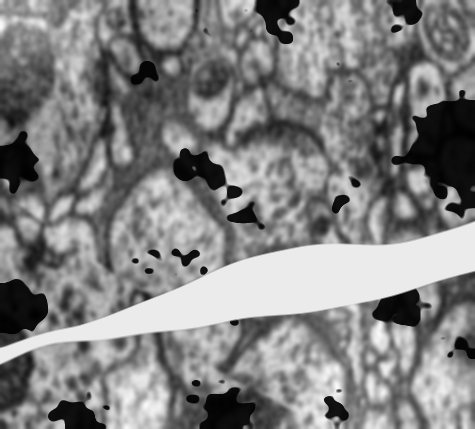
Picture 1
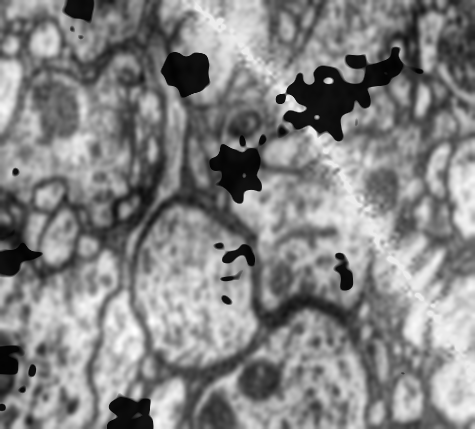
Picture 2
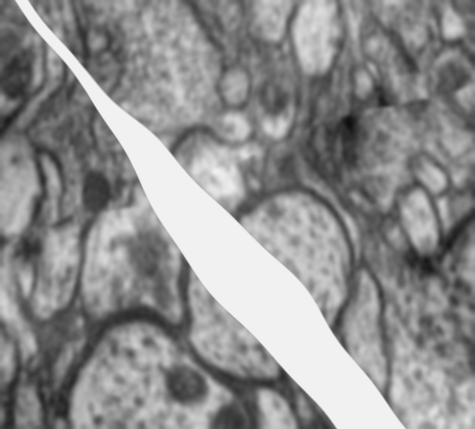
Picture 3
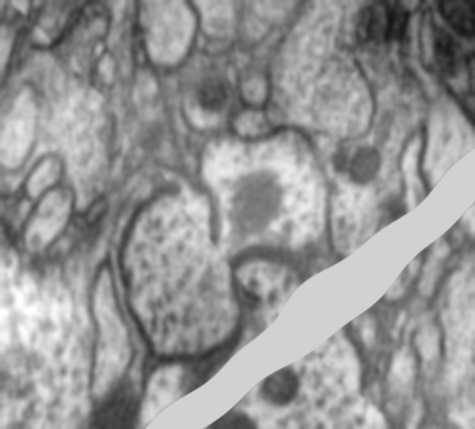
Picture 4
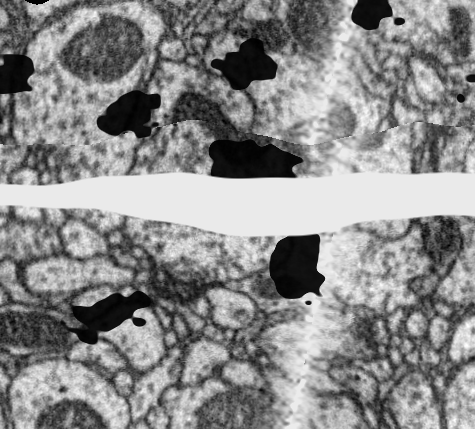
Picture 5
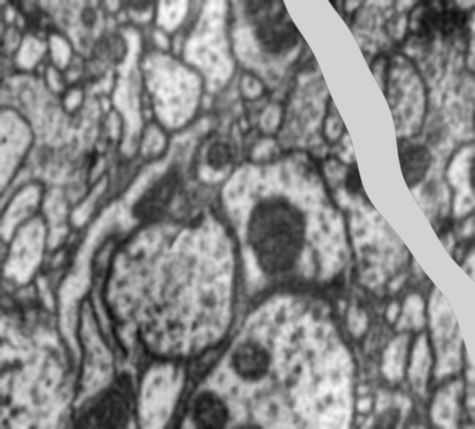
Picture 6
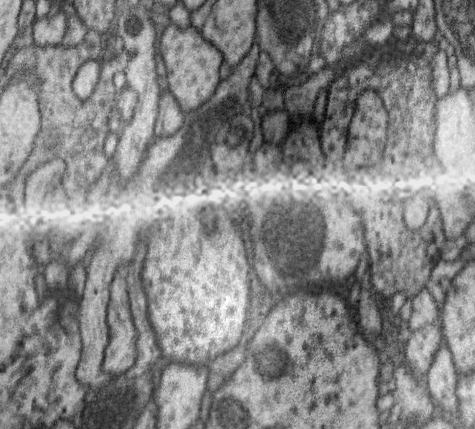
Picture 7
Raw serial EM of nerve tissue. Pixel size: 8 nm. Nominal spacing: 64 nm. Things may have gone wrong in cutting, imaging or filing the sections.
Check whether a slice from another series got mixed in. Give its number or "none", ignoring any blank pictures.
5

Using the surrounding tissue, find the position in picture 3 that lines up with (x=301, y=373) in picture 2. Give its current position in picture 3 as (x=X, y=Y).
(x=145, y=383)

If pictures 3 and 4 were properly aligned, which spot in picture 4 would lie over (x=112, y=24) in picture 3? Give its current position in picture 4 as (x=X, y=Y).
(x=366, y=13)

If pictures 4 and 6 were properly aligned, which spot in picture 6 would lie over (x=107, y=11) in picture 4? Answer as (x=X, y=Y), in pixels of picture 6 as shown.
(x=111, y=70)

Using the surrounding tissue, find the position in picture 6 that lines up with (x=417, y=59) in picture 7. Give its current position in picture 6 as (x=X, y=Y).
(x=457, y=30)

